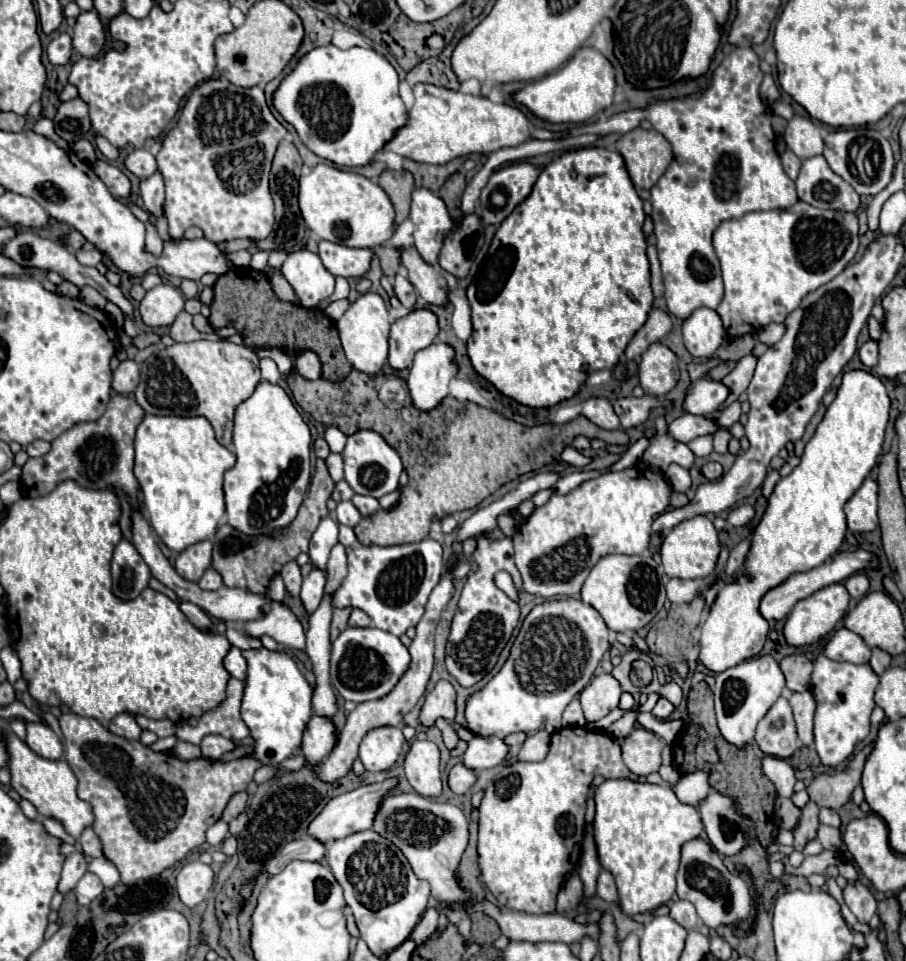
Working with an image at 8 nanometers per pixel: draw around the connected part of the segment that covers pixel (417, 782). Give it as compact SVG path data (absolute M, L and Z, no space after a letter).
M411 741L411 749L405 757L405 777L411 787L423 797L439 797L443 791L439 771L439 749L431 741Z

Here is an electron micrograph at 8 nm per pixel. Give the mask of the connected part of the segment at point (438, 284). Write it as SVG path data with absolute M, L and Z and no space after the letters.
M403 248L401 252L401 264L407 269L409 281L417 289L419 297L433 305L443 305L447 301L445 293L445 279L429 265L425 263L415 248Z

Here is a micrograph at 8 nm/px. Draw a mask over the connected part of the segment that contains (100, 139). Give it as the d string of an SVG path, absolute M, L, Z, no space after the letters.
M95 133L95 135L93 135L93 141L95 141L97 149L99 149L107 159L111 159L111 161L113 161L113 159L117 159L117 155L119 155L119 153L117 153L117 147L113 147L113 145L103 137L103 135Z

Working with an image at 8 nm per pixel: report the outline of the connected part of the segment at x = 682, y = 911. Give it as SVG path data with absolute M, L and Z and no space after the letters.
M677 899L677 901L673 901L673 903L669 905L669 909L671 909L669 917L671 917L671 919L675 919L675 921L677 921L681 927L685 927L687 931L689 931L689 929L693 929L693 927L697 927L699 917L697 917L695 905L693 905L691 901Z

